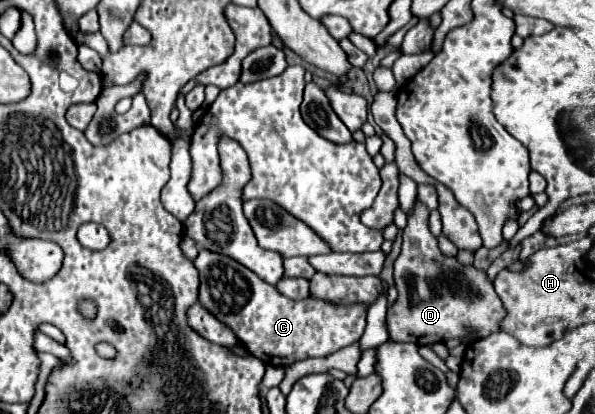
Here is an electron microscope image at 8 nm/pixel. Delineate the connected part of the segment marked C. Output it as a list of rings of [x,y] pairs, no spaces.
[[[205,249],[199,251],[195,265],[201,277],[199,303],[227,323],[247,351],[265,365],[287,367],[301,359],[331,355],[341,347],[349,347],[349,343],[357,343],[365,331],[369,309],[365,303],[351,303],[345,307],[313,297],[297,301],[285,299],[285,295],[279,295],[273,285],[259,279],[245,265]]]

